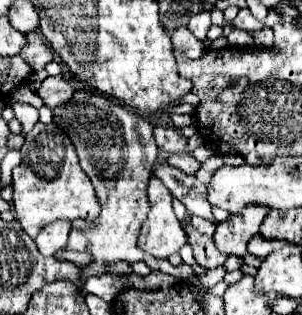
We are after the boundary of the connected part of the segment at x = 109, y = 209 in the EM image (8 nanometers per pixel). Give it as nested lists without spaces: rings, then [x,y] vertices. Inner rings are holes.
[[[75,91],[73,97],[53,109],[53,121],[69,135],[73,141],[81,169],[89,175],[95,195],[101,203],[99,217],[89,223],[73,223],[67,251],[85,251],[93,257],[93,263],[79,267],[81,283],[89,277],[101,277],[107,273],[107,265],[117,261],[145,261],[152,270],[160,270],[178,280],[195,275],[193,269],[182,263],[174,267],[168,260],[155,259],[137,246],[142,221],[149,212],[147,203],[147,183],[153,175],[153,165],[157,161],[157,143],[153,137],[153,127],[137,111],[117,105],[111,97]],[[119,213],[119,219],[115,215]]]

